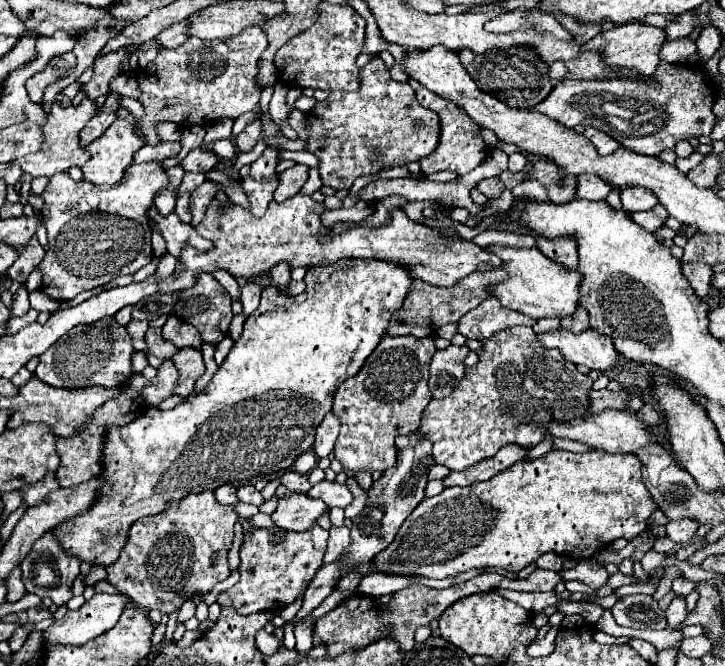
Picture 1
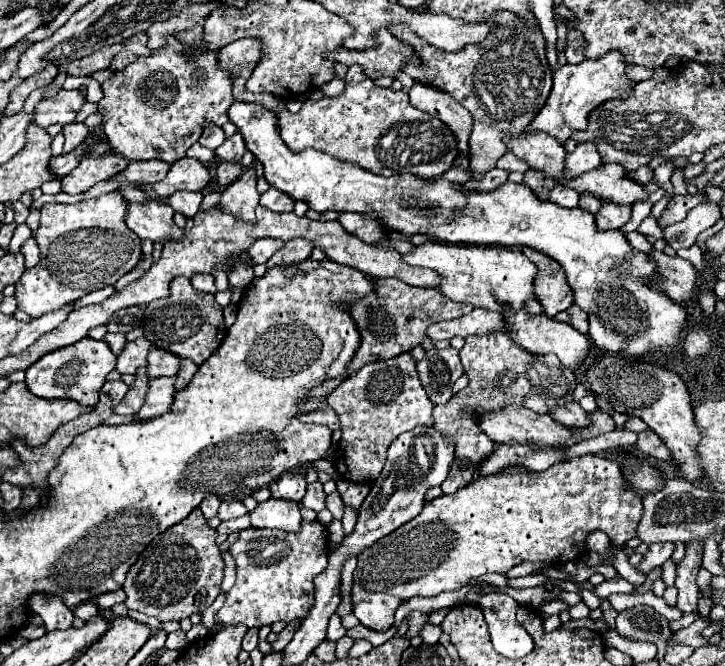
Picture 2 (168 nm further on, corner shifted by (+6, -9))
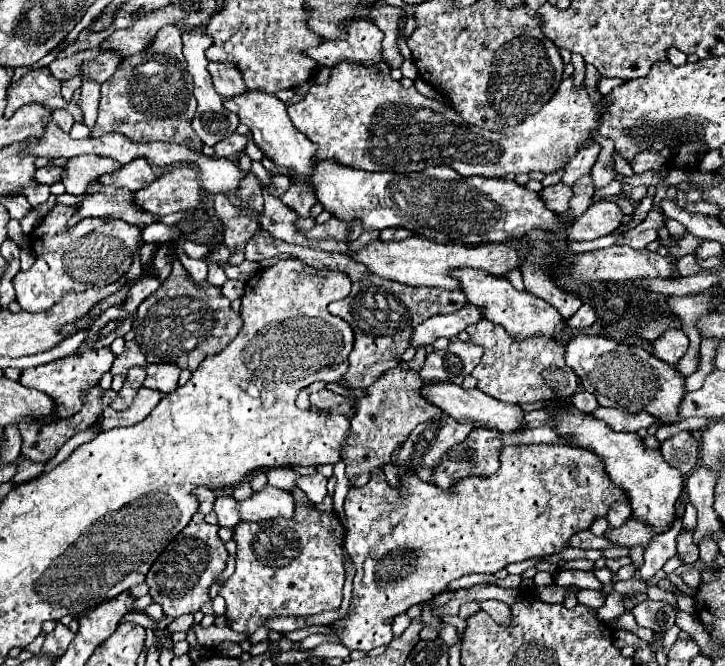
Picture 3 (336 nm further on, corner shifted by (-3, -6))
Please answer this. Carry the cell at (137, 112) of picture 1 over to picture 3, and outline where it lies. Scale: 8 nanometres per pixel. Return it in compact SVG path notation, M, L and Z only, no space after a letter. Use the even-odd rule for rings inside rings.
M47 68L29 70L17 84L9 86L7 90L7 108L5 116L13 116L17 108L29 102L43 102L51 110L65 109L72 114L76 122L83 122L83 113L77 102L80 97L80 89L70 102L61 96L61 80L57 80Z

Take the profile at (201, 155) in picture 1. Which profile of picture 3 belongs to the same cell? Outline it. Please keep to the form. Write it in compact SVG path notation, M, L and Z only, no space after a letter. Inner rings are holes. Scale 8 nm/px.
M191 164L173 166L147 188L135 192L135 202L155 216L197 208L201 202L199 174Z

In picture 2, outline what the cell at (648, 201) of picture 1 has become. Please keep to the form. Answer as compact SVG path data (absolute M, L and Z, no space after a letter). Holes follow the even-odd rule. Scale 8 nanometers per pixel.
M602 203L600 211L596 213L596 227L600 231L620 229L630 219L630 207L622 207L618 203Z

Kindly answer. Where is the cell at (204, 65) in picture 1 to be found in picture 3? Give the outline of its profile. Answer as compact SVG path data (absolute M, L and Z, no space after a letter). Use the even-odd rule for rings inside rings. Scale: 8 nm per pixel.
M163 26L147 50L125 58L117 72L101 84L101 102L93 138L119 132L135 142L175 142L201 152L203 142L195 136L191 120L195 114L193 80L181 54L181 32L177 26Z

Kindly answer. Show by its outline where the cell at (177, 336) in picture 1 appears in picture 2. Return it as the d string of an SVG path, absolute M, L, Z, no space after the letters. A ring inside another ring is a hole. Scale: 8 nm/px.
M150 349L148 353L148 375L150 379L156 379L156 377L172 377L176 375L180 367L180 357L168 353L168 351L160 351L160 349Z

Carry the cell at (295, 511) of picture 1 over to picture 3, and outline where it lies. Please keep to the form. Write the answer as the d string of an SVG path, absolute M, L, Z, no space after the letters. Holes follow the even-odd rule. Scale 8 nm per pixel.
M265 486L261 492L253 492L249 500L239 502L239 512L245 522L259 522L269 518L293 518L295 500L287 490Z

